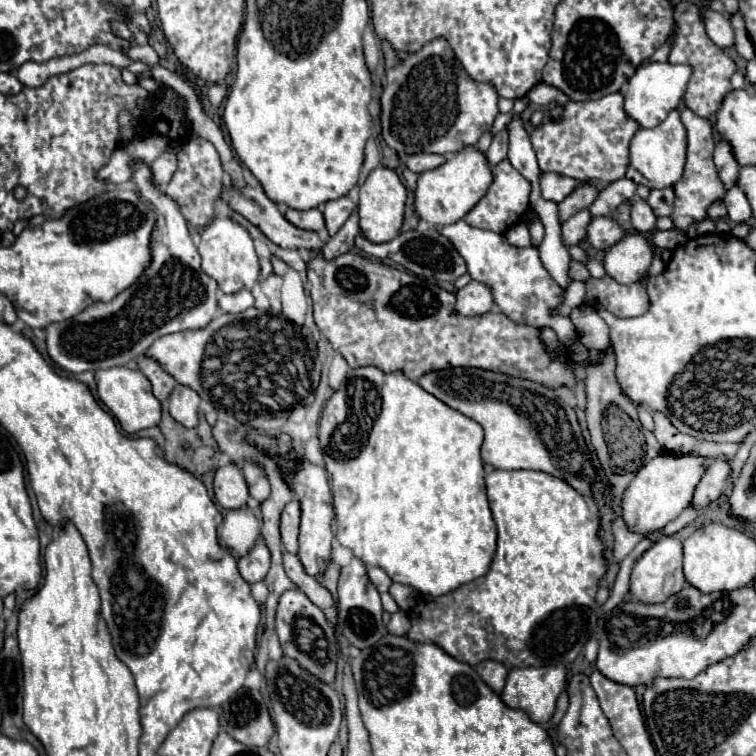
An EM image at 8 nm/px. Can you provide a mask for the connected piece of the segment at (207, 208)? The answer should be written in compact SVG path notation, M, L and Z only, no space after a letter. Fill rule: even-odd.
M191 135L189 141L183 145L183 149L177 155L179 165L169 181L167 189L163 191L169 199L175 199L177 205L181 207L181 213L185 221L189 223L191 229L203 229L209 219L215 215L215 203L221 199L223 193L223 169L221 169L221 159L215 151L215 147L197 135Z

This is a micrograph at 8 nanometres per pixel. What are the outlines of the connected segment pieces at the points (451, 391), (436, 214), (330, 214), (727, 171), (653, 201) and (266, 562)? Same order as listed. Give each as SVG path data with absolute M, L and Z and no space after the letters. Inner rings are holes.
M485 369L435 371L423 375L417 383L483 427L485 441L481 457L487 465L493 465L495 469L545 471L567 481L577 493L591 497L597 469L581 435L575 409L559 399L549 387Z
M467 147L459 151L453 159L445 161L441 167L419 175L413 203L415 215L431 223L433 227L457 223L465 217L465 213L469 213L469 209L473 209L473 205L477 205L477 201L481 201L481 197L485 197L485 189L489 189L491 179L491 167L485 155L475 147Z
M341 197L325 203L323 215L325 215L325 225L329 235L335 235L341 229L341 225L351 217L353 209L357 209L357 205L349 197Z
M719 141L713 153L713 163L717 167L717 173L723 181L725 189L731 189L733 185L737 185L737 177L739 177L739 165L731 153L731 147L725 141Z
M665 187L665 189L659 189L659 191L651 191L647 203L649 207L653 209L653 213L657 217L661 215L671 215L673 213L673 201L675 201L675 193L671 187Z
M259 539L255 543L255 547L245 557L239 559L239 573L249 583L263 581L269 571L269 565L271 565L271 553L269 553L265 541Z

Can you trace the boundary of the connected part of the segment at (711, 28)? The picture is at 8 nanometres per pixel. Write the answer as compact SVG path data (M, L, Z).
M709 7L703 9L703 17L705 17L705 27L707 27L707 35L711 37L711 41L721 47L721 49L727 49L727 47L733 47L733 29L731 29L731 23L725 15L721 13L715 13L711 11Z

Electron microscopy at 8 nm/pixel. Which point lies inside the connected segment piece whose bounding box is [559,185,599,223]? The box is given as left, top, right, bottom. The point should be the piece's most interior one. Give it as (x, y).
(581, 198)

